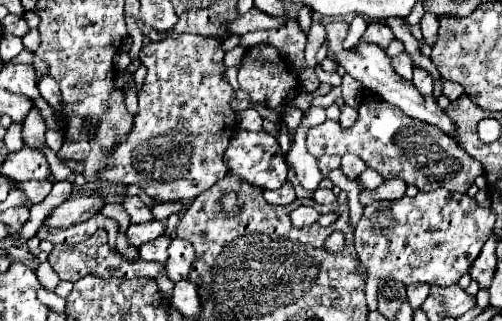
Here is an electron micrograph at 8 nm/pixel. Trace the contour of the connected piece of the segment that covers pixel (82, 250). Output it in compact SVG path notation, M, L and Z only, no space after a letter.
M103 228L98 229L95 235L85 242L80 242L80 244L74 244L74 246L58 244L58 246L54 246L54 250L48 256L48 262L54 268L54 272L60 276L60 280L70 280L70 282L76 282L78 278L82 278L86 274L98 274L102 278L108 278L108 276L122 276L122 278L156 278L159 274L166 274L165 264L153 261L148 262L140 258L136 261L124 260L122 256L118 258L110 250L108 236L106 236L106 231Z

